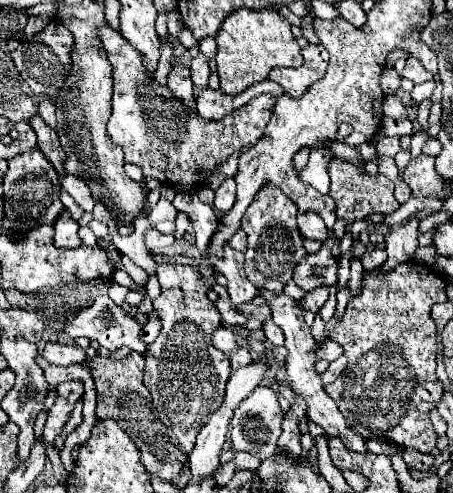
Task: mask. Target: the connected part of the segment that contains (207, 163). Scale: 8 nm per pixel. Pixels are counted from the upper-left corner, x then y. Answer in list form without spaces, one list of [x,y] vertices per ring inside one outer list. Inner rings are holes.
[[[112,27],[98,31],[108,59],[114,67],[114,93],[112,93],[112,117],[108,121],[108,135],[120,147],[130,163],[138,165],[146,177],[152,177],[168,187],[174,185],[206,185],[212,171],[234,151],[252,147],[264,133],[270,121],[276,97],[260,95],[226,115],[220,121],[208,121],[196,111],[184,109],[182,101],[172,97],[166,85],[160,85],[148,69],[144,69],[144,57],[128,45],[128,41]]]

